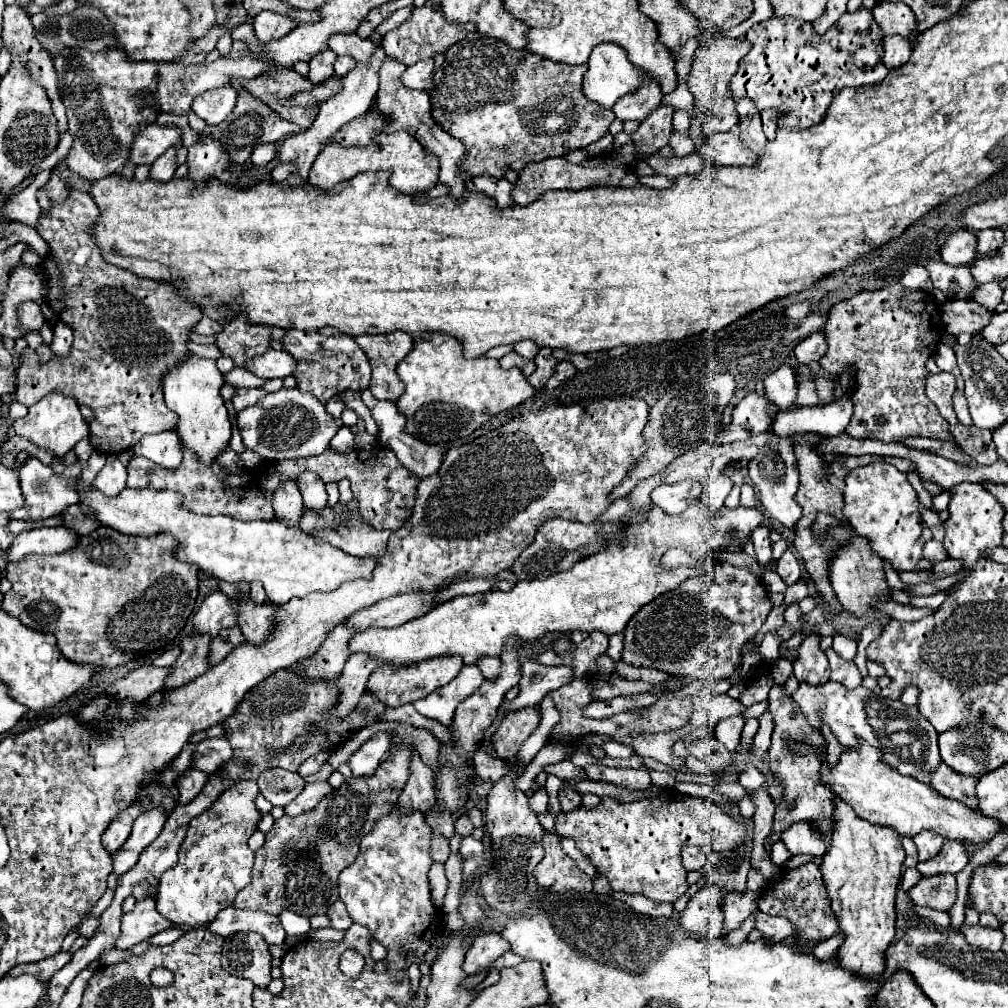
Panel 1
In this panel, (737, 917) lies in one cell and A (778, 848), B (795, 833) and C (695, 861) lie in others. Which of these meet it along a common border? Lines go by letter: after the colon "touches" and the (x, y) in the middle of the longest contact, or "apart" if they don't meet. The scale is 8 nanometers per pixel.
A: apart
B: apart
C: apart

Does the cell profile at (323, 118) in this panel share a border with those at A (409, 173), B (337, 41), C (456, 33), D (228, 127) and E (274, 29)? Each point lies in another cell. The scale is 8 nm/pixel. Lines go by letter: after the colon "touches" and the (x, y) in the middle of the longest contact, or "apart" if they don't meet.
A: touches (314, 160)
B: touches (372, 55)
C: touches (382, 48)
D: touches (288, 135)
E: apart

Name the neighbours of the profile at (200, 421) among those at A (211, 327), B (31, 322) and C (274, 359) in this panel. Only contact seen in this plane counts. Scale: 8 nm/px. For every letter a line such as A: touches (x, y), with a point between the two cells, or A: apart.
A: apart
B: apart
C: apart

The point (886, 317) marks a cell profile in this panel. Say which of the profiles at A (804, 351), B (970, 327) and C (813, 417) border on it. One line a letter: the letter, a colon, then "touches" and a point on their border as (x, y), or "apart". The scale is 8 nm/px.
A: touches (826, 344)
B: touches (942, 320)
C: touches (852, 411)

